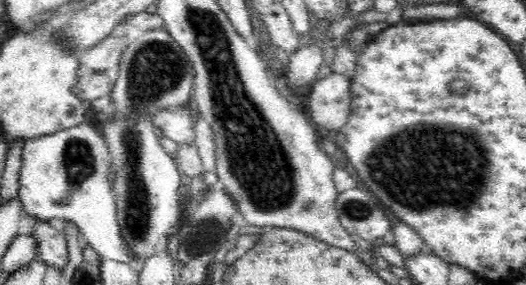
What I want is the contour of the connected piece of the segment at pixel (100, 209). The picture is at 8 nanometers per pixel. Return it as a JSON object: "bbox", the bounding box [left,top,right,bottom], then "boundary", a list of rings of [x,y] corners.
{"bbox":[18,122,144,269],"boundary":[[[82,122],[56,133],[27,139],[22,157],[18,197],[28,217],[74,222],[86,243],[102,258],[118,260],[137,269],[144,265],[144,260],[136,258],[122,238],[111,185],[112,175],[109,174],[111,156],[105,139],[92,125]]]}

